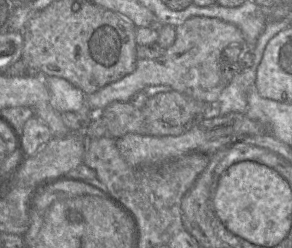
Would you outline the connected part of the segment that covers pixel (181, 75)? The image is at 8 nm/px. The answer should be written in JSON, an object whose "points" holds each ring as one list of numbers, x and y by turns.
{"points":[[194,16,175,27,174,43,155,59,138,59,136,69,122,79,95,93,86,95,86,105,92,112,100,112,113,102,129,102,137,92,148,86,168,85,173,90,204,103,216,103,228,84,221,77,220,57,229,45,244,45,241,30,218,18]]}

